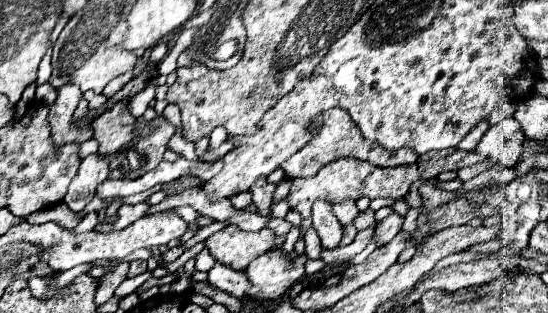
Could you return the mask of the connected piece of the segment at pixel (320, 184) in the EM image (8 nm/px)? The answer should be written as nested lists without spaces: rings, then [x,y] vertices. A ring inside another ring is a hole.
[[[456,150],[456,152],[452,152],[452,154],[448,154],[446,158],[440,158],[440,160],[428,160],[428,162],[418,160],[414,164],[396,166],[396,168],[378,168],[378,166],[372,166],[364,160],[344,158],[344,160],[336,160],[336,162],[330,162],[328,166],[320,168],[320,172],[314,178],[292,180],[288,202],[290,202],[292,210],[296,210],[302,218],[310,218],[312,216],[310,208],[312,208],[314,200],[318,200],[318,198],[324,198],[330,204],[342,202],[342,200],[358,200],[362,196],[368,196],[370,200],[374,200],[374,198],[398,200],[398,198],[404,198],[406,192],[410,190],[410,186],[416,184],[416,182],[436,178],[440,172],[446,172],[446,170],[460,170],[460,168],[466,168],[466,166],[474,166],[482,160],[484,160],[484,156],[480,156],[474,150],[470,150],[470,152]]]

